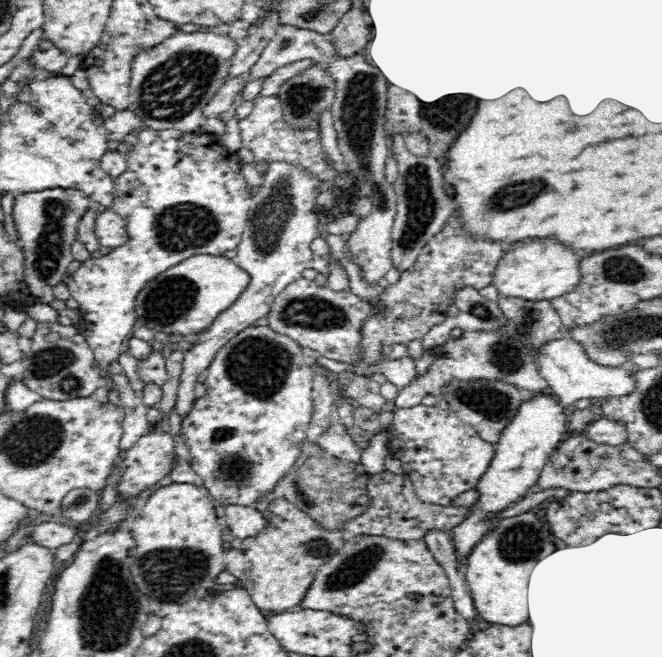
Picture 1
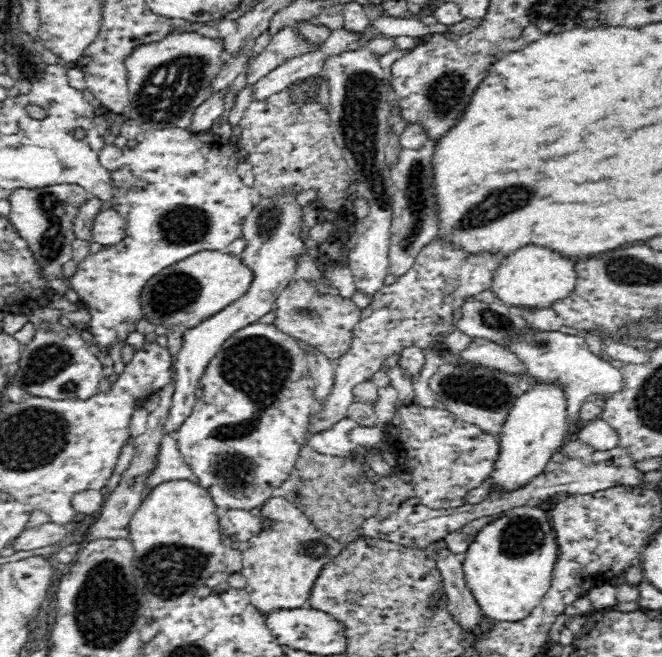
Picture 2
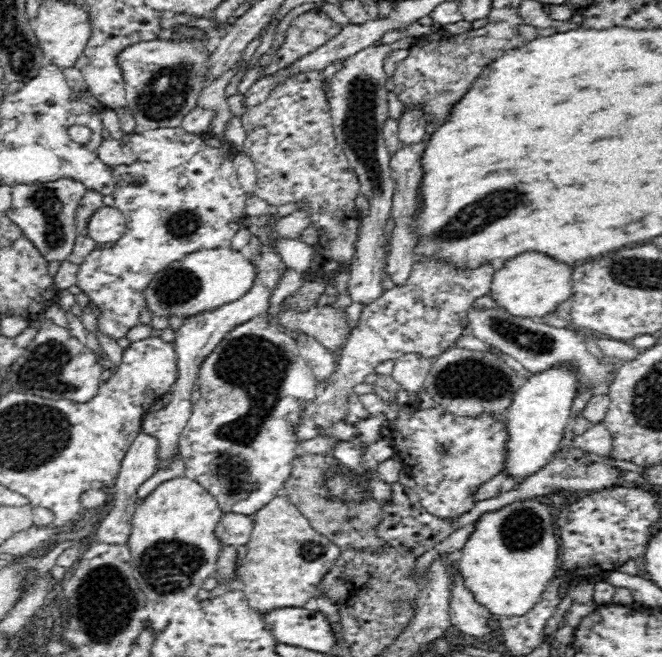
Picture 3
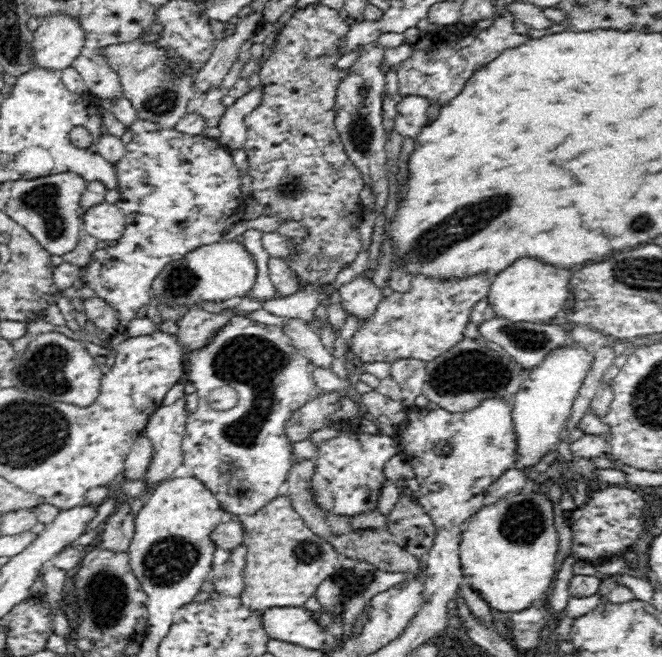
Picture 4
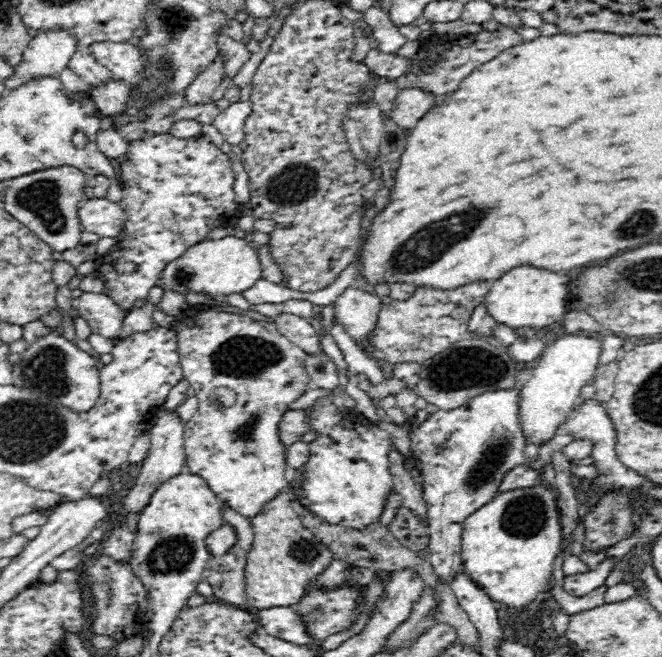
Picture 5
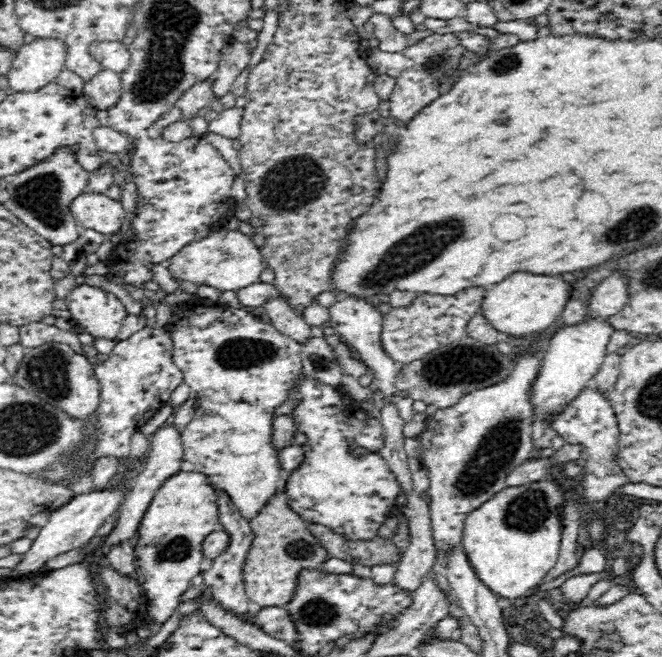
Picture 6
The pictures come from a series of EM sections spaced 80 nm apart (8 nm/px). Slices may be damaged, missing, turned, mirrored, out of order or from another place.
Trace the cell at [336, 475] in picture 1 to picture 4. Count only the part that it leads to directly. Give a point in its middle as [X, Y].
[363, 538]

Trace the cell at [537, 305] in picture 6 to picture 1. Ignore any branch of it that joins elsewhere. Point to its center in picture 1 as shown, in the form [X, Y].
[538, 270]

